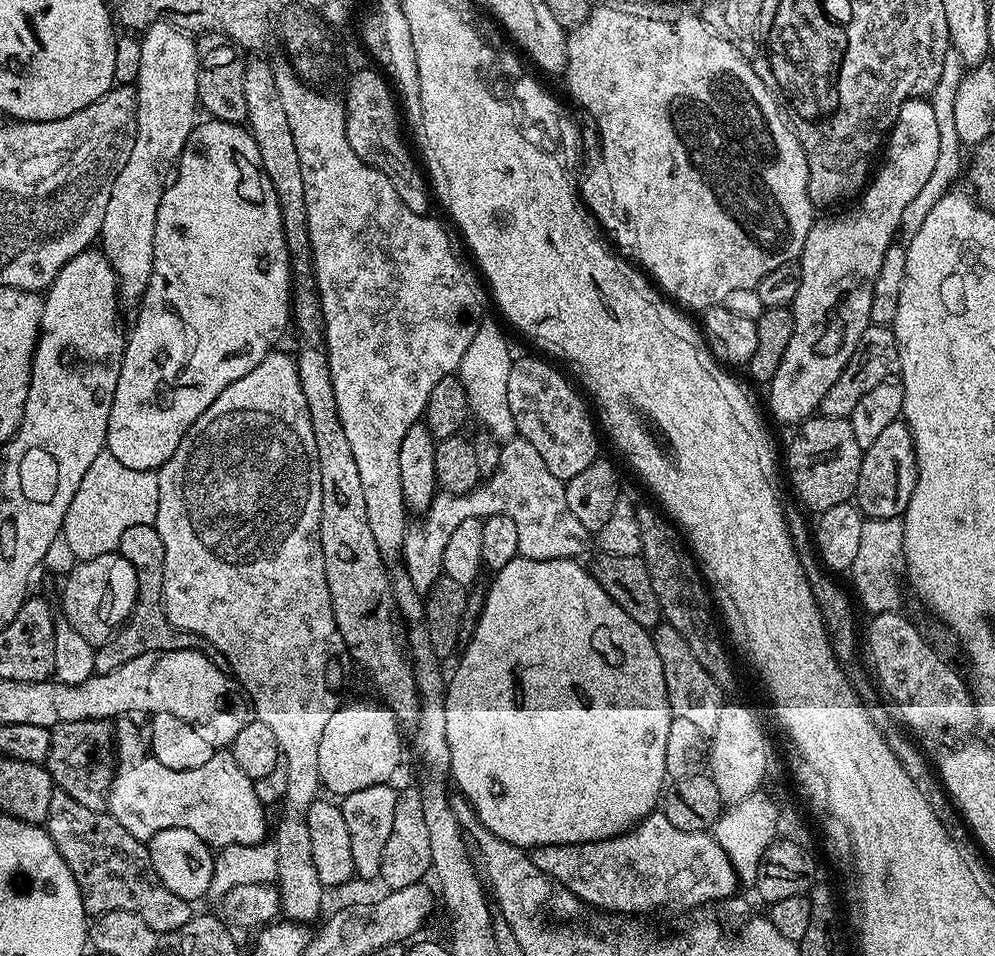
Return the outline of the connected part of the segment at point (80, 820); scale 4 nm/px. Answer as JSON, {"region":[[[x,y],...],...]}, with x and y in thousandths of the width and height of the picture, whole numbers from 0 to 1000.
{"region":[[[56,826],[50,835],[46,865],[58,893],[62,893],[66,906],[70,906],[74,923],[78,923],[89,959],[102,958],[111,952],[131,952],[131,956],[139,956],[158,977],[179,973],[179,969],[187,969],[187,964],[193,962],[194,947],[163,927],[163,918],[159,918],[151,902],[148,882],[135,877],[112,849],[89,847],[82,839],[74,839],[70,831]]]}

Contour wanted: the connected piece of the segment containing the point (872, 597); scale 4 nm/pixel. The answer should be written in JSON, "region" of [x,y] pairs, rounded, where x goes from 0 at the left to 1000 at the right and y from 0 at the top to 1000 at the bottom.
{"region":[[[901,541],[898,543],[869,543],[865,555],[865,566],[862,567],[861,583],[855,590],[852,600],[856,603],[859,624],[873,643],[894,641],[906,634],[903,605],[901,600],[910,595],[909,588],[909,548]]]}

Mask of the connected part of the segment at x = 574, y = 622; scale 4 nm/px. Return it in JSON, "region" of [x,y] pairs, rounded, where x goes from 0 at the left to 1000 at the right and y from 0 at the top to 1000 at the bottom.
{"region":[[[521,581],[521,582],[518,582],[518,584],[517,584],[517,585],[515,585],[515,586],[514,586],[514,587],[513,587],[513,588],[509,588],[509,592],[505,592],[505,596],[501,596],[501,597],[499,597],[499,598],[497,598],[497,599],[496,599],[496,601],[495,601],[495,603],[494,603],[494,604],[493,604],[493,606],[494,606],[494,612],[492,612],[492,613],[491,613],[491,615],[490,615],[490,620],[488,620],[488,619],[486,619],[486,620],[485,620],[485,623],[484,623],[484,624],[485,624],[485,632],[484,632],[484,634],[483,634],[483,638],[482,638],[482,642],[481,642],[481,644],[480,644],[480,646],[479,646],[479,649],[478,649],[478,653],[477,653],[477,657],[476,657],[476,658],[475,658],[475,660],[474,660],[474,662],[473,662],[473,664],[471,664],[471,665],[470,665],[470,666],[469,666],[469,669],[468,669],[468,672],[470,672],[470,675],[468,675],[468,676],[467,676],[467,674],[466,674],[466,675],[465,675],[465,678],[464,678],[464,681],[463,681],[463,682],[462,682],[462,683],[461,683],[461,686],[460,686],[460,689],[461,689],[461,688],[462,688],[462,691],[460,691],[460,692],[459,692],[459,695],[458,695],[458,700],[456,700],[456,701],[455,701],[455,703],[454,703],[454,707],[453,707],[453,703],[452,703],[452,710],[451,710],[451,711],[450,711],[450,712],[449,712],[449,715],[448,715],[448,723],[447,723],[447,726],[446,726],[446,737],[447,737],[447,738],[448,738],[448,776],[452,776],[452,801],[453,801],[453,802],[454,802],[454,806],[453,806],[453,809],[452,809],[452,816],[453,816],[453,819],[454,819],[454,820],[455,820],[455,821],[457,821],[457,820],[456,820],[456,819],[458,819],[458,820],[459,820],[459,822],[460,822],[460,823],[462,823],[462,824],[459,824],[459,825],[460,825],[460,828],[461,828],[461,832],[463,832],[463,833],[465,833],[465,834],[466,834],[466,836],[467,836],[467,837],[469,837],[469,838],[470,838],[470,840],[471,840],[471,841],[473,841],[473,842],[474,842],[474,845],[475,845],[475,847],[476,847],[476,848],[477,848],[477,849],[478,849],[478,854],[479,854],[479,856],[481,856],[481,857],[482,857],[482,859],[484,859],[484,861],[485,861],[485,862],[487,862],[487,863],[488,863],[488,864],[489,864],[489,865],[490,865],[490,867],[492,867],[492,869],[494,869],[494,871],[495,871],[495,872],[497,872],[497,874],[499,874],[499,876],[501,876],[501,877],[505,877],[505,878],[506,878],[506,879],[508,879],[508,880],[509,880],[509,881],[513,881],[513,882],[514,882],[514,883],[515,883],[515,884],[516,884],[516,885],[517,885],[517,886],[518,886],[518,887],[525,887],[525,888],[528,888],[528,889],[534,889],[534,888],[537,888],[537,887],[544,887],[544,886],[545,886],[545,885],[557,885],[557,884],[558,884],[558,883],[588,883],[588,882],[589,882],[589,881],[601,881],[601,880],[602,880],[602,879],[615,879],[615,878],[617,878],[617,877],[618,877],[618,874],[626,874],[626,873],[627,873],[627,871],[628,871],[628,870],[630,870],[630,869],[632,869],[632,868],[634,868],[634,867],[636,867],[636,866],[638,866],[638,865],[639,865],[639,863],[640,863],[640,862],[642,862],[642,861],[643,861],[643,859],[645,859],[645,858],[648,858],[648,856],[650,856],[650,854],[652,854],[652,851],[654,851],[654,849],[658,849],[658,848],[660,848],[660,845],[661,845],[661,842],[662,842],[662,841],[663,841],[663,840],[664,840],[664,837],[665,837],[665,829],[666,829],[666,827],[667,827],[667,825],[668,825],[668,823],[669,823],[669,813],[670,813],[670,805],[669,805],[669,776],[670,776],[670,773],[671,773],[671,771],[672,771],[672,765],[673,765],[673,757],[674,757],[674,753],[675,753],[675,750],[676,750],[676,748],[675,748],[675,740],[674,740],[674,738],[673,738],[673,734],[672,734],[672,733],[671,733],[671,723],[670,723],[670,722],[669,722],[669,705],[665,705],[665,688],[661,688],[661,680],[657,680],[657,672],[656,672],[656,671],[655,671],[655,661],[654,661],[654,660],[652,660],[652,658],[649,658],[649,657],[646,657],[646,656],[645,656],[645,655],[641,655],[641,651],[637,651],[637,646],[633,646],[633,642],[629,642],[629,638],[625,638],[625,634],[621,634],[621,630],[617,630],[617,626],[613,626],[613,621],[609,621],[609,617],[605,617],[605,613],[601,613],[601,609],[600,609],[600,608],[599,608],[599,606],[597,606],[597,604],[595,604],[595,599],[594,599],[594,597],[592,597],[592,595],[591,595],[591,594],[590,594],[590,593],[588,593],[588,591],[587,591],[587,594],[586,594],[586,592],[585,592],[585,591],[583,591],[583,588],[580,588],[580,587],[579,587],[579,586],[578,586],[578,585],[573,585],[573,586],[531,586],[531,585],[529,585],[529,583],[528,583],[528,582],[525,582],[525,581]]]}

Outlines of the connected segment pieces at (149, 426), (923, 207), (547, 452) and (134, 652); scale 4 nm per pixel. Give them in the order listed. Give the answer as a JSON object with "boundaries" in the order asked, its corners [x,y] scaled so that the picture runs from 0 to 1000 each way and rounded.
{"boundaries":[[[[209,123],[207,128],[198,129],[194,134],[187,153],[183,157],[176,173],[177,189],[166,196],[159,228],[155,232],[155,282],[151,287],[151,295],[147,299],[145,310],[136,323],[137,336],[133,339],[133,347],[128,348],[123,374],[123,387],[119,395],[119,408],[115,408],[115,425],[111,425],[111,441],[109,442],[109,463],[107,471],[123,487],[131,487],[131,492],[147,492],[157,494],[179,471],[179,462],[195,446],[197,438],[231,404],[231,400],[239,400],[243,391],[251,391],[267,370],[278,363],[277,360],[291,343],[291,315],[293,313],[293,278],[289,271],[289,258],[283,241],[283,224],[279,215],[279,207],[275,203],[275,195],[271,195],[271,186],[263,178],[263,165],[259,161],[259,153],[252,138],[244,129],[233,129]]],[[[956,50],[953,52],[948,65],[947,78],[943,84],[940,94],[937,95],[935,108],[939,115],[939,121],[942,124],[943,140],[944,140],[944,155],[943,155],[943,169],[940,172],[939,181],[935,182],[935,187],[927,195],[923,204],[913,215],[911,215],[910,223],[907,224],[907,232],[905,233],[904,246],[908,252],[914,252],[923,245],[924,237],[930,232],[931,226],[939,218],[939,213],[945,210],[951,200],[954,200],[960,192],[959,188],[962,186],[964,180],[966,183],[969,168],[967,169],[967,158],[969,152],[963,144],[962,133],[959,124],[959,104],[962,101],[963,90],[966,88],[966,82],[970,76],[971,68],[966,61],[963,53]]],[[[521,372],[516,376],[510,400],[510,421],[520,455],[533,462],[553,496],[568,504],[589,492],[603,475],[598,438],[581,414],[582,409],[576,406],[555,382],[543,374]]],[[[156,548],[131,550],[131,554],[123,558],[123,567],[119,574],[121,581],[135,592],[135,600],[139,605],[137,618],[137,633],[133,636],[133,643],[118,660],[108,674],[102,674],[96,681],[96,703],[110,703],[126,695],[131,688],[148,682],[170,682],[176,678],[187,678],[194,673],[192,661],[183,661],[174,657],[165,641],[165,589],[167,575],[163,572],[163,563],[159,563]]]]}

